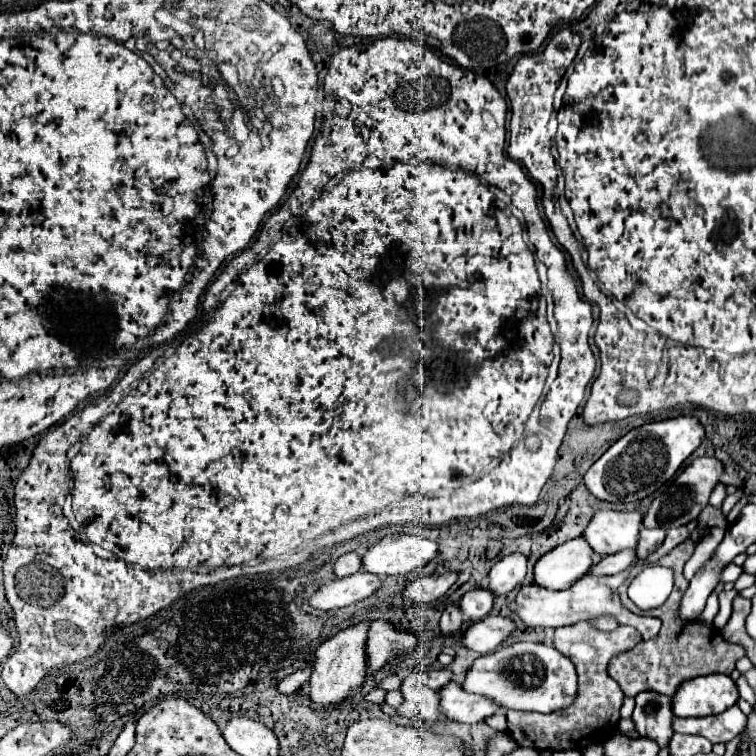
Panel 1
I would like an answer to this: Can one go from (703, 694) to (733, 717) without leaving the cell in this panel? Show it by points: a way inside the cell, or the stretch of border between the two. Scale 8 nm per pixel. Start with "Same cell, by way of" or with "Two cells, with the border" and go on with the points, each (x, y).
Two cells, with the border (674, 716), (686, 718), (717, 715), (721, 714), (721, 712), (725, 712), (727, 708), (731, 708), (731, 706), (734, 706), (737, 703)

